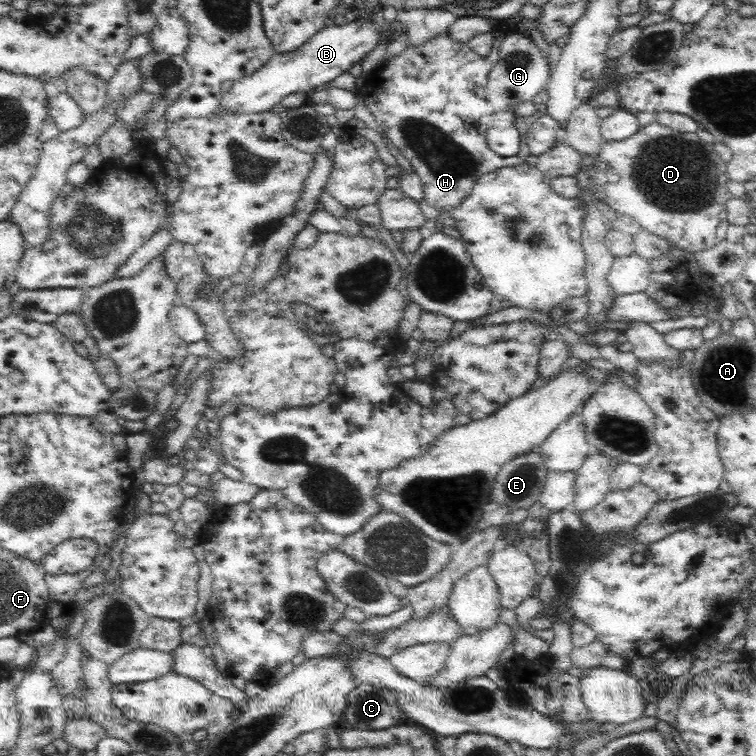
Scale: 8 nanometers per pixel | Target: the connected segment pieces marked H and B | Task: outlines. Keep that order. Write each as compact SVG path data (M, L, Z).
M446 29L419 45L408 45L399 54L387 59L385 65L369 73L362 88L356 91L358 102L370 110L378 126L386 132L389 142L398 148L410 163L412 171L419 176L424 191L423 199L438 211L442 209L449 211L458 206L461 200L464 200L464 196L468 196L480 175L496 171L498 168L523 164L526 158L531 156L525 141L529 127L520 115L512 120L521 138L520 153L509 158L500 157L490 151L485 141L488 129L486 124L470 124L470 122L480 122L476 118L476 102L486 102L486 100L482 98L485 94L478 94L478 90L486 93L486 80L491 68L490 63L476 54L467 42L455 41Z
M352 21L342 25L328 24L311 36L295 51L275 53L260 70L233 82L228 92L222 93L220 107L226 111L259 113L271 110L287 94L305 92L320 88L346 72L349 66L359 63L375 44L378 31L374 22Z

